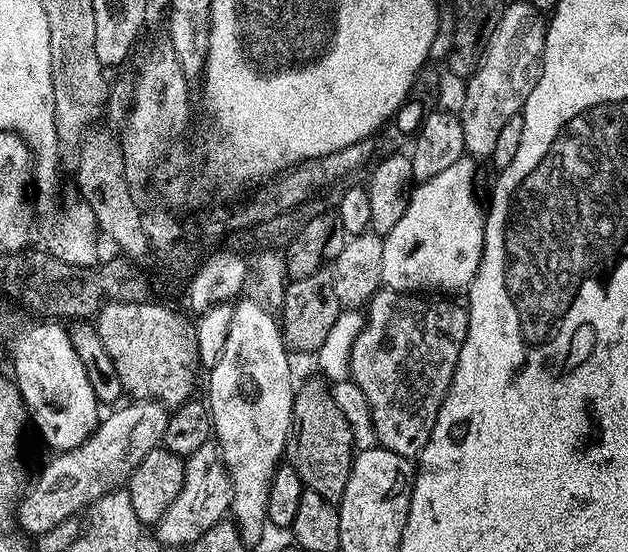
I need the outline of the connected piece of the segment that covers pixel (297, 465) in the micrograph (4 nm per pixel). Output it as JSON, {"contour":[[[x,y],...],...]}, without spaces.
{"contour":[[[323,377],[308,378],[304,383],[299,383],[292,399],[292,428],[288,445],[286,447],[287,465],[298,472],[298,476],[304,481],[307,489],[318,492],[326,500],[339,503],[342,492],[346,488],[346,480],[350,480],[354,447],[352,443],[352,428],[343,415],[341,408],[335,402],[333,387]]]}

